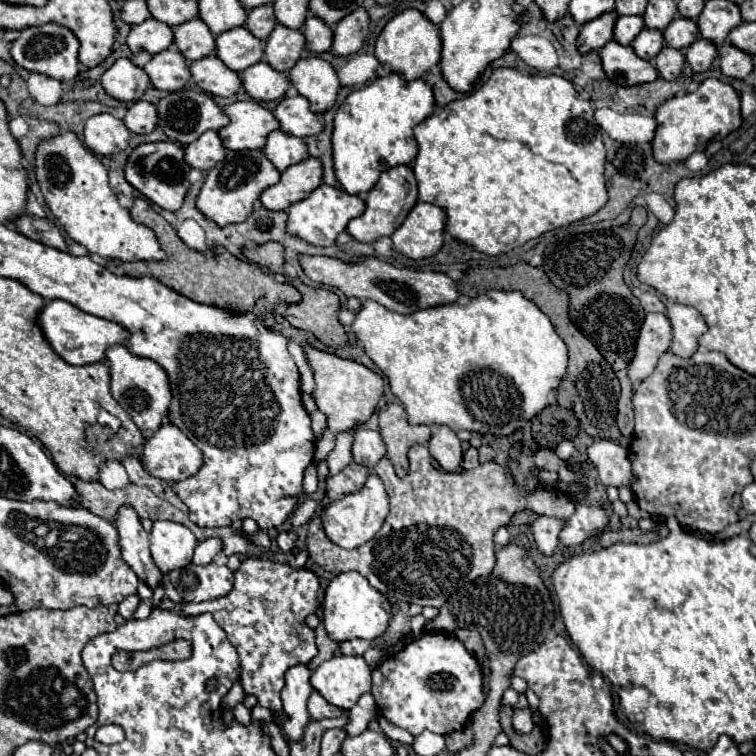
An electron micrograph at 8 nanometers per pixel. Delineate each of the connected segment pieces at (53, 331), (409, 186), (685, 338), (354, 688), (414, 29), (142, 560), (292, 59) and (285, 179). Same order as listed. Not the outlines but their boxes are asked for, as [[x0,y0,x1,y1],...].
[[38,300,130,366],[346,166,418,242],[666,304,708,358],[310,656,372,710],[374,10,442,80],[116,506,162,588],[264,24,306,72],[260,158,322,210]]

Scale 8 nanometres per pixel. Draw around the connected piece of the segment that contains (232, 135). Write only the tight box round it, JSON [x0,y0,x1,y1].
[218,100,280,150]

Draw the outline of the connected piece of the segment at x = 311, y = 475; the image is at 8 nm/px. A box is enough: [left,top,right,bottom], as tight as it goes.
[304,460,318,494]

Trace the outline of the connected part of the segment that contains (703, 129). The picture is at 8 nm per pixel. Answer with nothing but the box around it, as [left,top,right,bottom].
[652,78,742,164]

